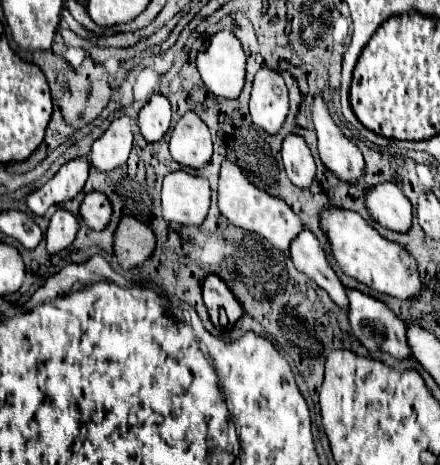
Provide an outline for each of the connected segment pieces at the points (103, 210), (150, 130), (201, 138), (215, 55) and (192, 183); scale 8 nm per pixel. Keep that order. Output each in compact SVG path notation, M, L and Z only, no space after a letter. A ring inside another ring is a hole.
M90 192L84 196L84 202L80 206L80 218L90 230L102 230L110 222L112 206L108 198L100 192Z
M162 94L152 96L138 114L138 126L148 142L160 140L170 128L170 102Z
M186 112L170 136L172 158L190 168L204 168L212 158L212 138L208 126L196 112Z
M230 30L210 36L198 50L196 66L212 94L224 98L236 98L240 94L246 74L246 54Z
M184 170L170 172L162 182L162 216L176 224L202 224L210 208L210 184L206 178Z

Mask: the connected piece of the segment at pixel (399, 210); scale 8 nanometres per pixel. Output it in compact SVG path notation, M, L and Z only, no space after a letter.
M382 182L364 192L368 214L382 226L406 232L412 224L412 204L394 182Z

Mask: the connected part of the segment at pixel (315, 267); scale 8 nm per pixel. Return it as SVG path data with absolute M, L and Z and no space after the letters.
M302 228L300 234L292 240L288 254L298 272L306 274L320 288L324 288L342 310L348 308L344 286L338 280L338 276L334 274L332 266L328 264L328 260L324 256L324 250L320 248L318 240L314 238L314 234L308 228Z

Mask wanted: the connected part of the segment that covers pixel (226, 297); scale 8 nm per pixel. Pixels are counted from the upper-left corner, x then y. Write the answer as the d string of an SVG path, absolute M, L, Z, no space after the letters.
M210 274L206 276L204 284L202 284L202 298L204 304L208 308L210 320L212 324L218 328L218 308L224 308L226 316L228 316L228 326L232 326L240 316L242 316L242 308L238 304L238 300L234 298L234 294L230 292L230 288L224 284L224 280L220 280L218 276Z

